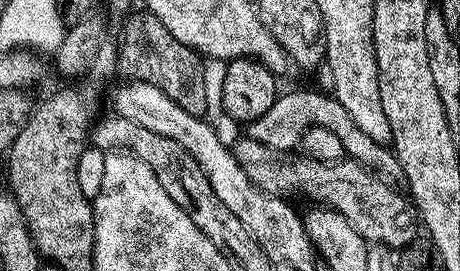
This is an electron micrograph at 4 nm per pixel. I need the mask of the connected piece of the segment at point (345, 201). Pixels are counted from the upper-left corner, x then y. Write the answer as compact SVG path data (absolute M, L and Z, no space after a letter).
M244 138L238 144L232 145L233 157L241 164L243 174L247 174L247 178L251 178L251 182L255 186L259 186L264 192L275 192L278 194L289 194L285 192L302 192L307 199L313 200L318 205L326 208L333 208L339 214L343 214L343 218L347 218L347 222L351 222L351 226L355 226L355 230L367 242L376 244L384 244L393 250L400 250L407 244L412 244L419 232L419 217L416 208L413 207L413 201L404 191L401 192L397 188L392 188L388 179L382 178L378 173L363 167L353 158L342 158L336 163L328 164L322 160L316 160L313 156L307 156L297 150L280 152L271 146L267 146L263 142L252 138Z

